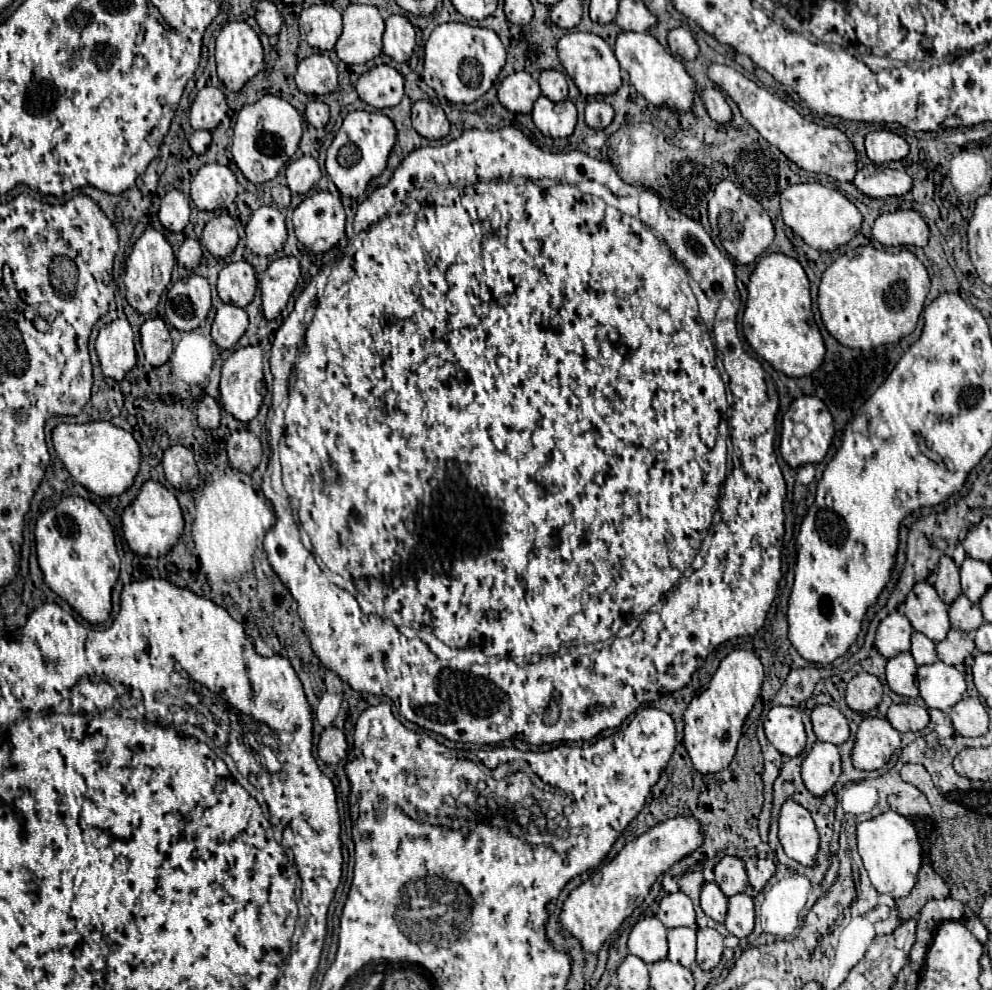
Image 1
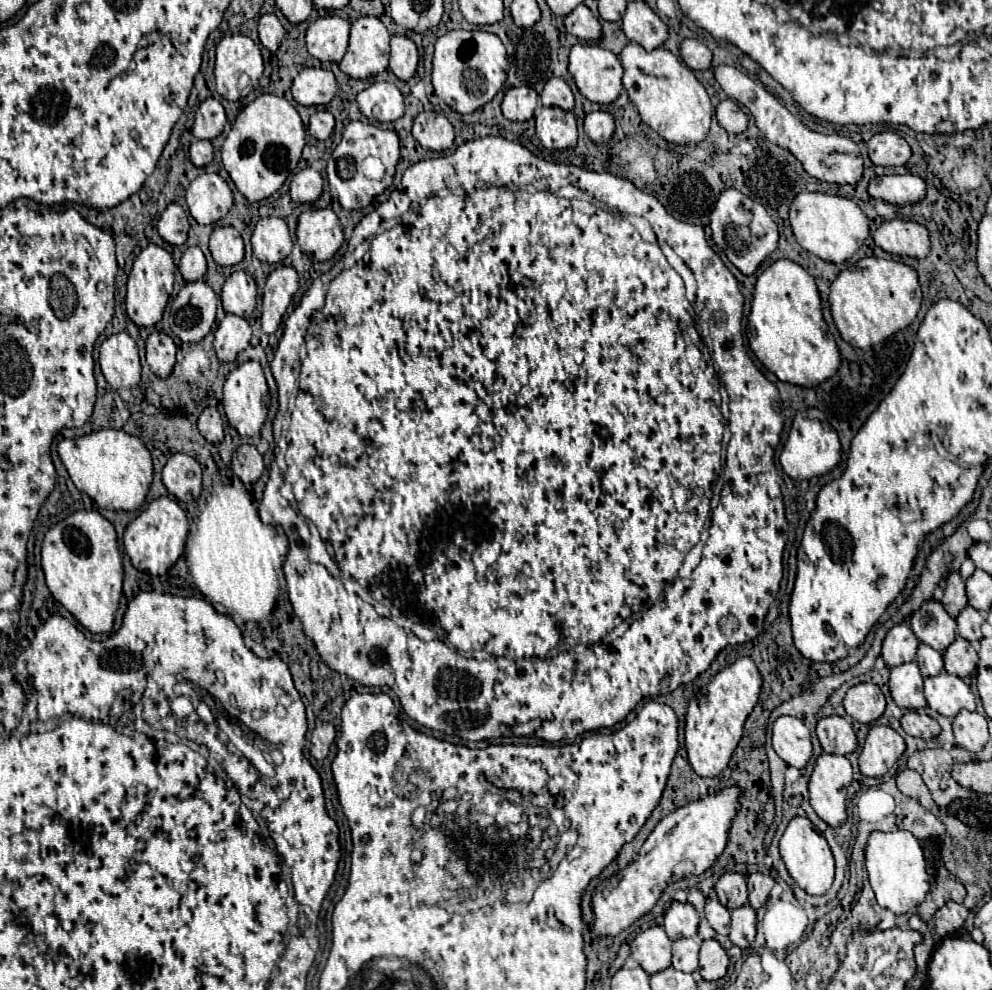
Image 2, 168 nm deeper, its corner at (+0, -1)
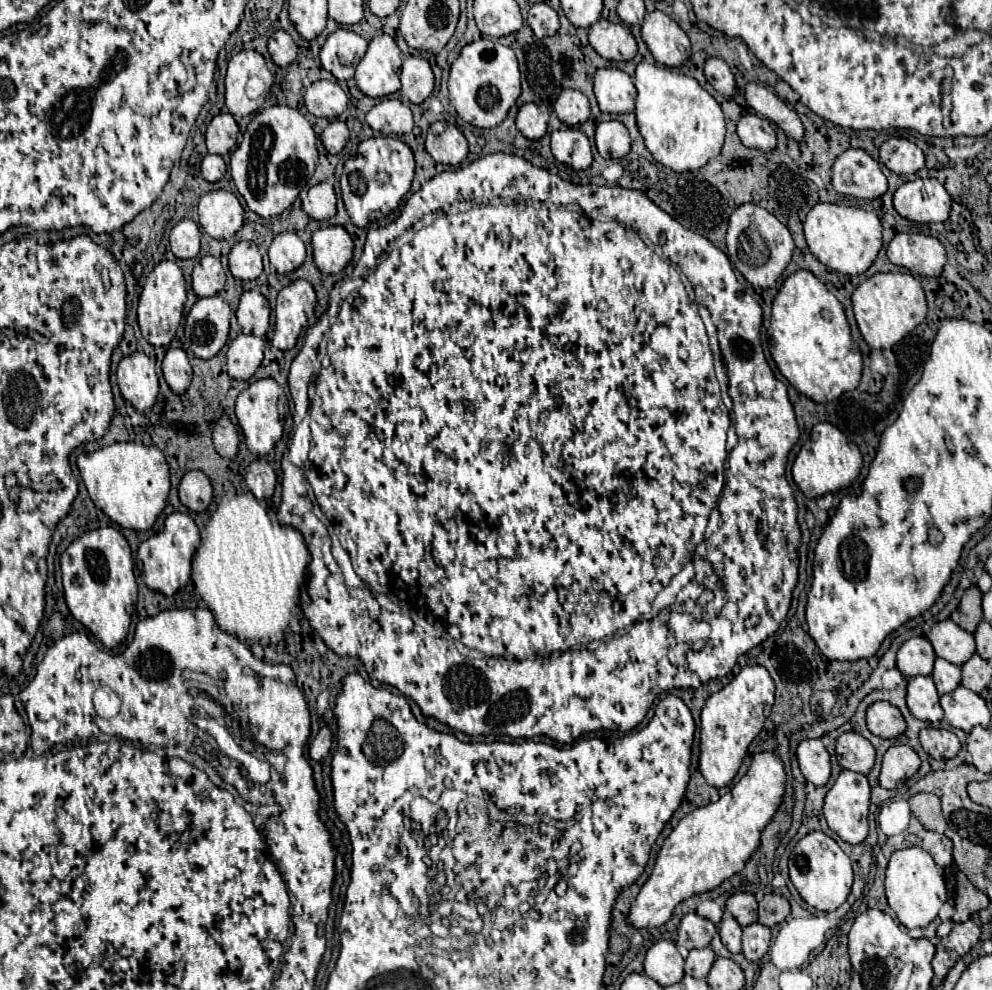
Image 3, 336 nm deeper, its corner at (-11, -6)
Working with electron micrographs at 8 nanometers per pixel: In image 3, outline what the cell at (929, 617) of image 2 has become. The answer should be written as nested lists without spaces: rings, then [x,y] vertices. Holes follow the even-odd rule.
[[[944,619],[932,625],[928,641],[932,643],[938,657],[954,665],[962,665],[964,661],[968,661],[968,657],[976,653],[974,637],[968,631],[964,631],[960,625],[956,625],[952,619]]]

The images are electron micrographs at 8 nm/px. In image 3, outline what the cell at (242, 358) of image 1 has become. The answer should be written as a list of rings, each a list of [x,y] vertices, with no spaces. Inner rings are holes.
[[[266,377],[266,379],[252,381],[250,387],[246,387],[236,399],[236,417],[238,417],[238,423],[242,427],[244,441],[246,441],[248,449],[258,457],[268,455],[282,437],[284,423],[282,423],[282,417],[278,413],[280,393],[282,393],[282,389],[278,387],[278,383],[272,377]]]

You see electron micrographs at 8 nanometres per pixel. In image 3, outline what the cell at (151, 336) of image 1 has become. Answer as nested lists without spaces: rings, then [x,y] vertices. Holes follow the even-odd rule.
[[[168,349],[162,361],[162,373],[174,393],[184,393],[192,379],[192,367],[184,349]]]

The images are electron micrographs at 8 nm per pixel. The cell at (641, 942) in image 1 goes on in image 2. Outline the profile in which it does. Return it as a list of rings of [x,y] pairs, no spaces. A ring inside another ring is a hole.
[[[653,926],[631,942],[631,956],[647,974],[655,974],[671,966],[671,946],[673,942],[665,930],[661,926]]]

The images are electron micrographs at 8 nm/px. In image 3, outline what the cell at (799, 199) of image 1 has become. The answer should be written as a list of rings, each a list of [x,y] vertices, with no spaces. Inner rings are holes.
[[[836,203],[814,205],[806,215],[804,233],[810,253],[820,263],[846,275],[862,275],[874,263],[882,247],[882,223],[876,213],[868,213],[858,207],[846,207]]]

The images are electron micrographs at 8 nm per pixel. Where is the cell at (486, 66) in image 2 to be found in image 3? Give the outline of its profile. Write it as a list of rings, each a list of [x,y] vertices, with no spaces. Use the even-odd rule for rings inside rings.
[[[478,39],[462,47],[454,59],[448,77],[448,97],[456,113],[470,125],[486,129],[504,121],[508,109],[520,95],[520,71],[516,55],[510,47],[494,39]]]

